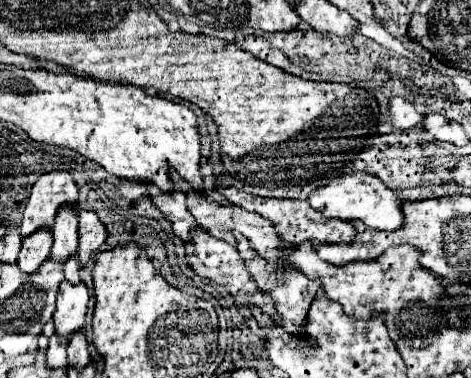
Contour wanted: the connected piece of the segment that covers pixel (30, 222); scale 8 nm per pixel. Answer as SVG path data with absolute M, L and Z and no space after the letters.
M48 172L42 174L36 184L32 186L24 220L20 224L20 236L26 238L28 234L34 234L40 228L52 230L54 218L60 210L60 206L76 206L78 204L78 186L74 184L70 172Z

